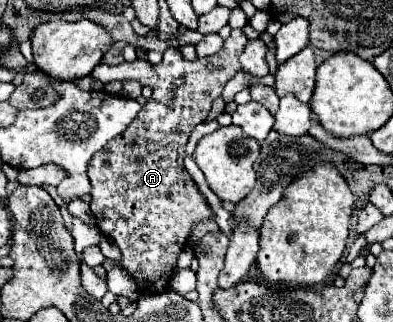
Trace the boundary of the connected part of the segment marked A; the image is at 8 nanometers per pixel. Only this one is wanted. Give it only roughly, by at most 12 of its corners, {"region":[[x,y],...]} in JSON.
{"region":[[217,54],[99,64],[153,90],[89,162],[95,224],[141,294],[167,292],[197,222],[191,130],[241,70]]}

